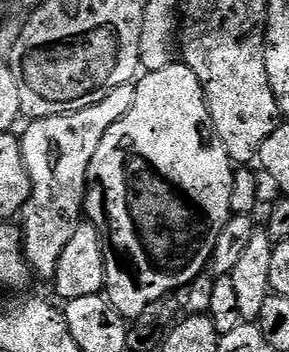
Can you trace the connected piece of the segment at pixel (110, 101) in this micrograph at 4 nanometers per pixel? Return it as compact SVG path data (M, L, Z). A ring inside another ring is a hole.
M135 83L123 84L118 86L118 90L110 90L102 102L86 106L86 110L31 121L24 136L19 137L24 165L32 179L32 193L22 213L24 257L28 260L29 269L44 280L51 281L55 277L58 258L62 258L66 242L70 242L85 215L84 198L88 195L94 154L98 154L98 146L102 146L102 138L106 138L106 130L110 130L110 126L114 126L130 106L134 106L135 93Z

